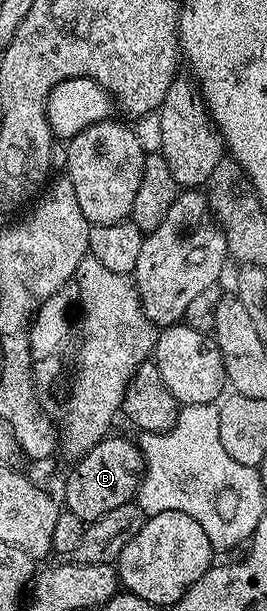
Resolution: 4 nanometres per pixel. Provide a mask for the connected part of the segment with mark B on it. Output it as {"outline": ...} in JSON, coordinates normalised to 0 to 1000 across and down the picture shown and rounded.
{"outline":[[[404,712],[315,746],[292,748],[277,755],[281,768],[251,779],[232,812],[243,831],[288,841],[315,854],[378,848],[457,825],[494,823],[521,802],[521,789],[536,782],[536,741],[502,718],[468,720],[431,712]]]}

